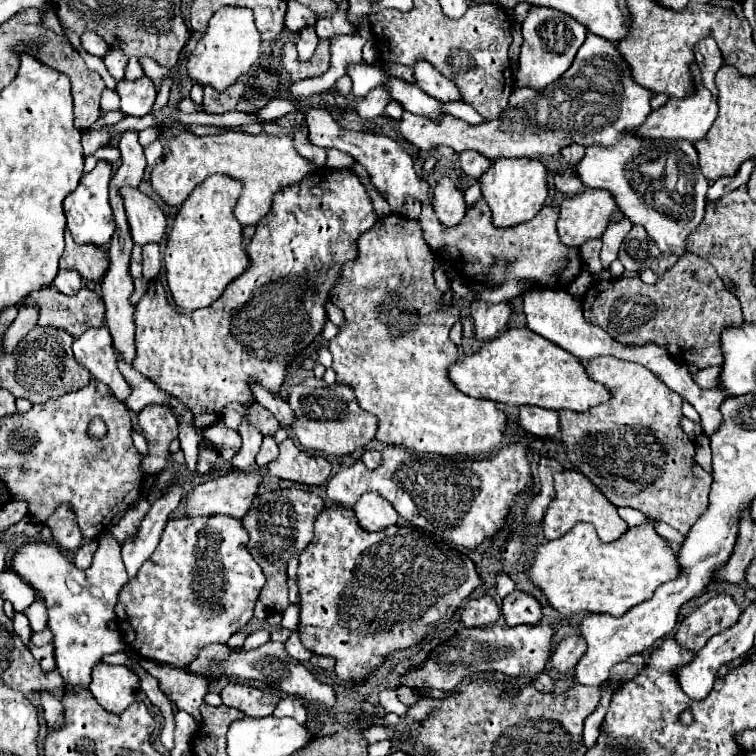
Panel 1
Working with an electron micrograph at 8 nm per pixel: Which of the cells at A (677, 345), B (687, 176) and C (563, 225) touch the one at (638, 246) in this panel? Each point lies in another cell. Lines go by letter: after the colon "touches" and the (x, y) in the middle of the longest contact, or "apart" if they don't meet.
A: touches (669, 268)
B: touches (654, 241)
C: apart

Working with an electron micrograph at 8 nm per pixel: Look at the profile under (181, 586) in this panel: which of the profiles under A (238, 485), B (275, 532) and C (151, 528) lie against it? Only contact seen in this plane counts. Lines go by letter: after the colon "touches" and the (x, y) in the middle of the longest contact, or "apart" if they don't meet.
A: touches (215, 514)
B: touches (254, 558)
C: touches (154, 550)

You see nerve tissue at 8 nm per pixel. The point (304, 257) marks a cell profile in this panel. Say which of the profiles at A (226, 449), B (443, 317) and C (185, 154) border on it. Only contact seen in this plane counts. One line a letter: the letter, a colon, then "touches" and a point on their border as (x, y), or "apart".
A: touches (211, 425)
B: touches (354, 258)
C: touches (282, 189)

